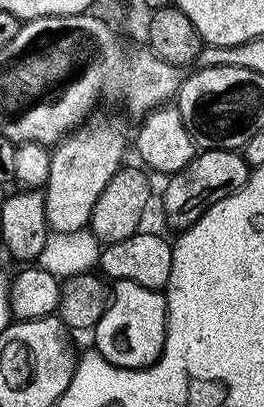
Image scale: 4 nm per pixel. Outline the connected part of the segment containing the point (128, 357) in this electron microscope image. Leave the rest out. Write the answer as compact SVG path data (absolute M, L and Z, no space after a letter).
M127 280L117 281L110 293L110 305L104 310L104 318L92 329L94 336L93 347L112 366L117 368L149 368L162 357L162 351L166 345L166 298L157 288L148 286L136 286L136 282Z

